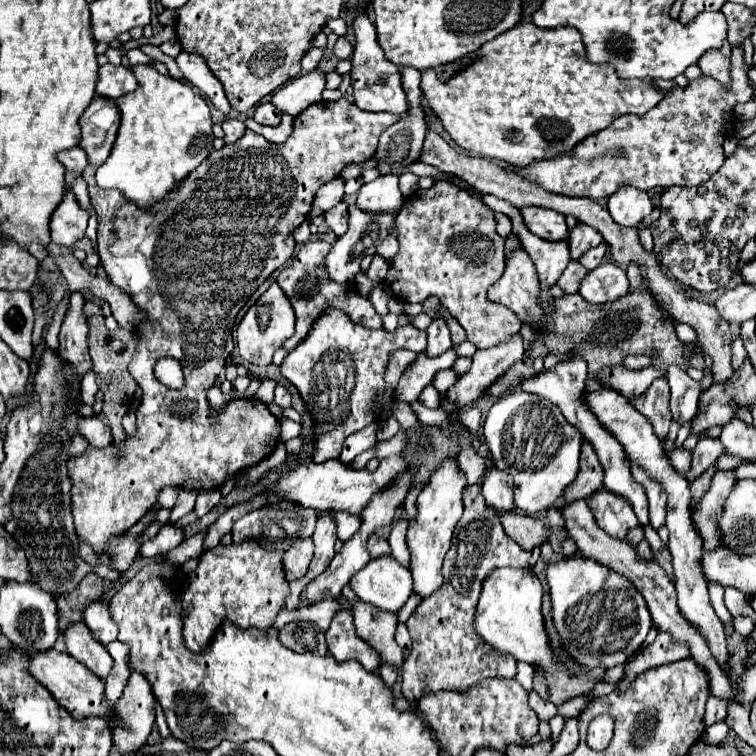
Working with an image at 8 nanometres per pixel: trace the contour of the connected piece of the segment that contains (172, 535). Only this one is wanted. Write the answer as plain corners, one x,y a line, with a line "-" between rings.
166,524
162,526
162,530
148,542
144,542
140,546
140,556
142,558
154,558
154,556
164,556
168,554
172,548
180,546
184,540
184,532
174,526
174,524

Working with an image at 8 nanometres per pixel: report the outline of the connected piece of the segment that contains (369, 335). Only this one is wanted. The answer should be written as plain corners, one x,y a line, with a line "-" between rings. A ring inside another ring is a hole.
330,310
326,318
314,322
310,338
298,344
282,362
282,376
294,384
314,420
314,446
312,462
338,460
342,442
362,430
364,426
380,420
384,414
384,372
392,352
408,348
420,354
426,348
426,332
414,326
398,328
396,332
370,330
350,322
346,314

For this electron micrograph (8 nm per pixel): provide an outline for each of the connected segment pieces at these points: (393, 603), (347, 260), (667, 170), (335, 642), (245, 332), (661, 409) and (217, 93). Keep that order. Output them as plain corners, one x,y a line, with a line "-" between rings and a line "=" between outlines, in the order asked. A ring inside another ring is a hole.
382,556
356,572
350,586
360,600
396,614
412,594
412,574
392,556
=
348,206
350,218
348,218
348,232
344,236
340,236
330,254
326,256
326,268
330,278
334,278
334,282
348,282
354,280
354,274
360,270
360,260
366,256
372,256
378,248
378,242
384,240
390,232
390,224
394,222
394,214
374,214
368,210
362,210
358,206
=
742,48
732,50
732,88
722,88
714,78
700,76
698,80
692,80
688,88
676,86
674,90
666,92
666,98
654,110
648,110
642,118
622,116
612,122
602,134
594,134
594,138
586,138
586,142
580,142
570,154
560,154
558,158
550,158
550,162
534,162
534,166
528,166
526,170
518,170
524,178
534,178
542,188
564,194
564,196
586,196
592,200
608,198
612,196
620,186
636,186
640,190
654,190
654,188
670,188
670,186
700,186
712,174
722,166
724,162
724,150
722,142
726,138
728,128
724,126
722,118
726,110
734,110
738,102
752,100
752,88
748,86
748,68
744,64
=
340,610
332,618
332,624
326,632
326,644
336,662
358,660
368,672
374,672
380,666
378,652
372,646
366,646
362,638
358,638
350,610
=
274,282
260,298
258,302
246,312
238,326
238,348
240,356
256,366
268,366
272,364
274,352
282,346
286,338
294,334
294,310
288,302
288,298
282,294
282,288
=
666,378
656,380
642,398
632,400
634,408
638,408
640,414
644,414
648,418
648,422
652,424
658,438
668,436
668,428
670,428
670,422
672,422
668,402
670,402
670,388
668,388
=
180,52
176,56
176,64
178,68
184,72
186,80
200,88
200,92
204,96
210,98
210,102
222,110
224,114
230,114
230,104
226,100
226,94
224,94
224,88
222,84
218,82
218,78
214,78
214,74
210,72
210,68
206,66
206,62
198,56
198,54
190,54
190,52

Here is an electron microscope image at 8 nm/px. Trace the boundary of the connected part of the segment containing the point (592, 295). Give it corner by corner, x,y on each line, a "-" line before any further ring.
608,262
596,266
580,284
578,294
592,304
604,304
620,300
630,292
626,270
622,270
618,264

